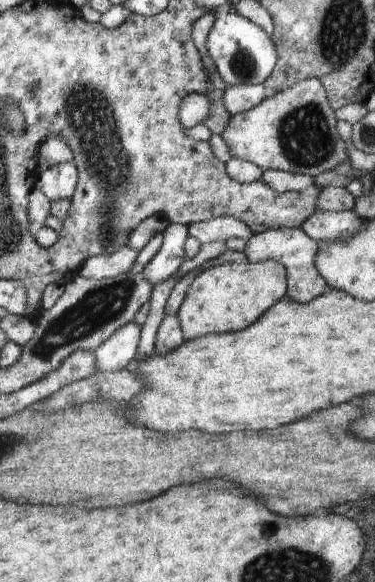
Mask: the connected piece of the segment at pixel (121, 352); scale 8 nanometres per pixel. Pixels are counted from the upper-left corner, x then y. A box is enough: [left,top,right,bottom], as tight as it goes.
[93,322,141,372]

